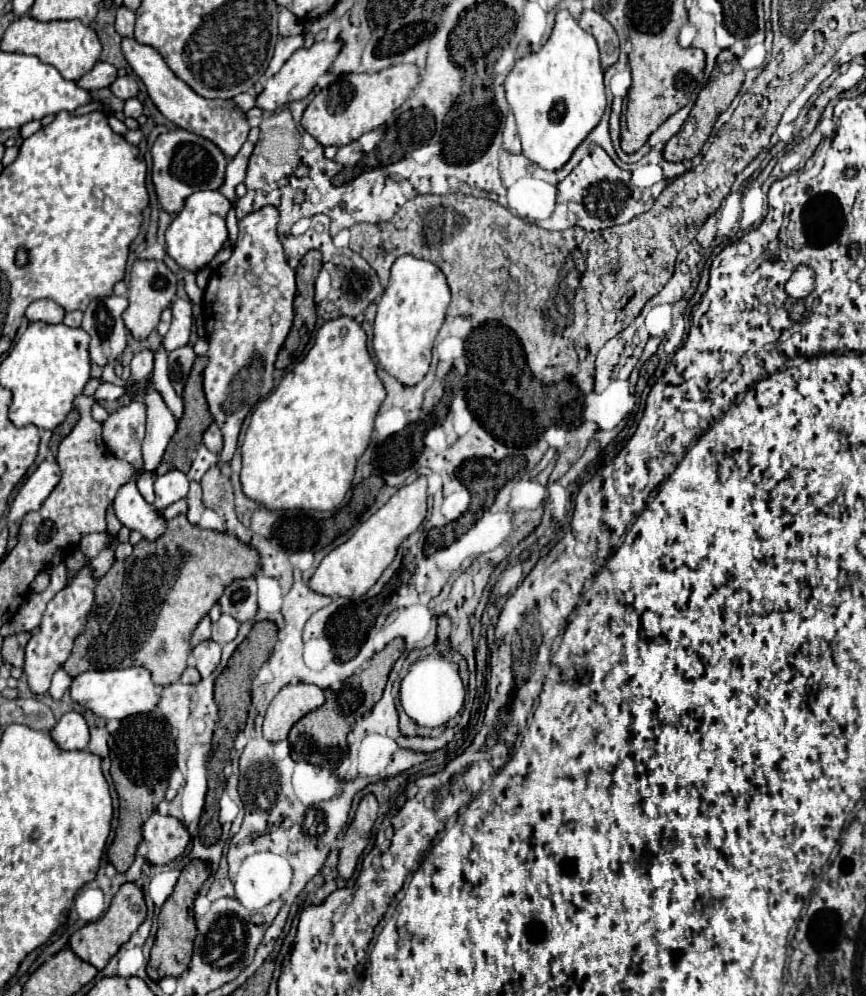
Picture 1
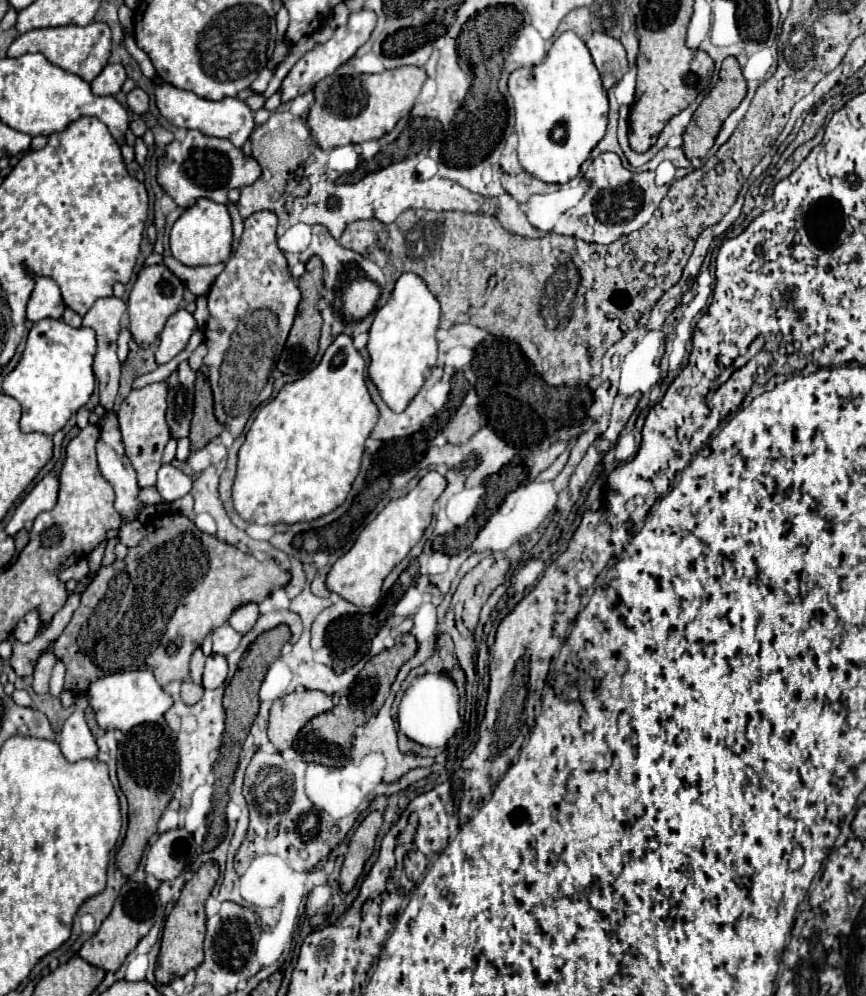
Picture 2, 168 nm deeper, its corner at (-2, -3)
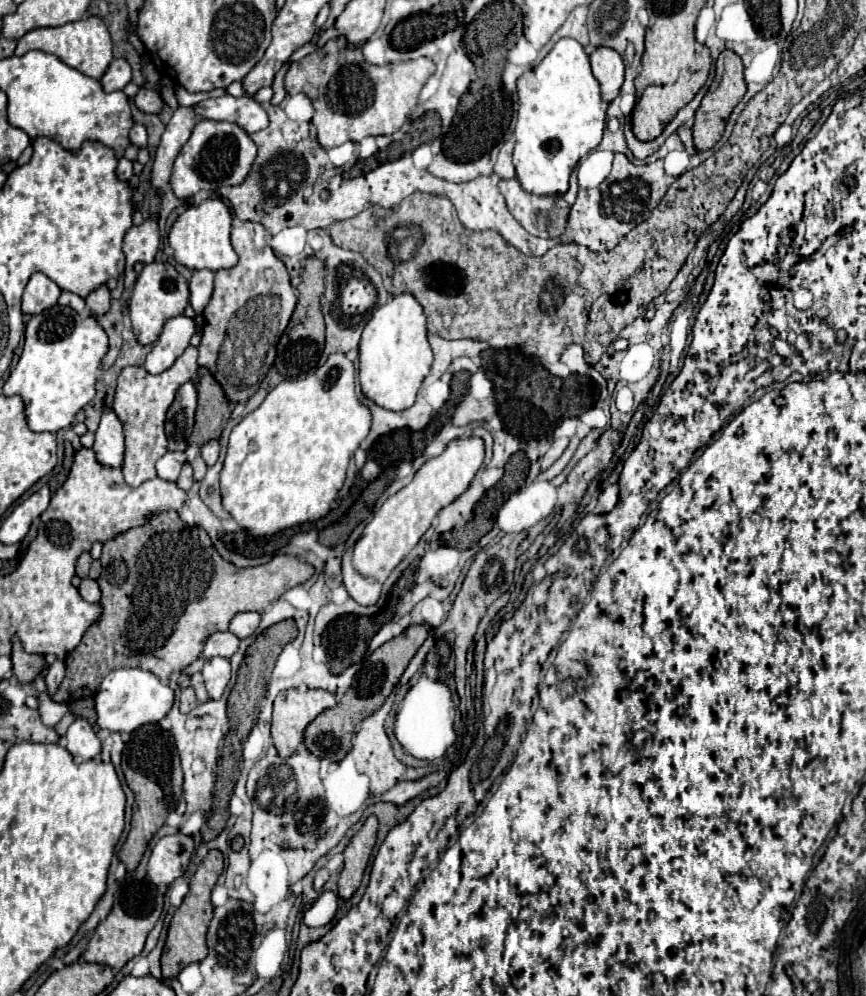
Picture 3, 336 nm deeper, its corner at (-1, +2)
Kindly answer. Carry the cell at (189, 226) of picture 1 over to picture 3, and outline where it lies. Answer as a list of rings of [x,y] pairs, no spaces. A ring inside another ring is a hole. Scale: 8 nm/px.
[[[208,198],[196,206],[190,206],[184,214],[176,218],[172,224],[168,242],[174,250],[174,260],[188,270],[212,270],[218,272],[222,268],[232,268],[238,264],[238,254],[230,244],[230,228],[232,228],[232,212],[230,208],[218,200]]]

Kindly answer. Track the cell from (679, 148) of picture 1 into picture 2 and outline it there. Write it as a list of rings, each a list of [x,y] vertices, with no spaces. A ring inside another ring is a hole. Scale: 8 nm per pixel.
[[[727,57],[723,61],[723,67],[721,67],[721,73],[719,73],[717,85],[701,101],[701,105],[693,113],[693,119],[691,119],[691,123],[689,123],[689,127],[687,127],[685,135],[683,135],[683,153],[685,153],[687,159],[693,159],[693,157],[703,159],[707,155],[707,151],[715,143],[715,137],[717,137],[723,121],[729,117],[729,113],[733,109],[739,107],[739,103],[745,99],[745,93],[747,93],[747,85],[745,85],[745,77],[741,73],[741,67],[739,67],[739,63],[737,63],[735,57]]]

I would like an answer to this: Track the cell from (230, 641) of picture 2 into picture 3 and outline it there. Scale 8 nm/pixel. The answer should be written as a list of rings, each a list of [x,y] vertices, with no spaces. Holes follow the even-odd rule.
[[[216,632],[206,640],[204,646],[204,658],[214,658],[214,656],[222,656],[222,658],[230,658],[232,654],[236,654],[240,640],[232,634],[232,632]]]

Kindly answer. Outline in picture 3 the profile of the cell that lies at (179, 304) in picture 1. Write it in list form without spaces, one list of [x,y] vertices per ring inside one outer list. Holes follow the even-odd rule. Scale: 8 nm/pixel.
[[[186,316],[170,318],[164,324],[164,330],[156,340],[152,352],[146,356],[144,368],[150,374],[162,374],[164,370],[168,370],[176,362],[176,358],[182,356],[182,352],[190,346],[190,338],[194,332],[196,324],[192,318]]]

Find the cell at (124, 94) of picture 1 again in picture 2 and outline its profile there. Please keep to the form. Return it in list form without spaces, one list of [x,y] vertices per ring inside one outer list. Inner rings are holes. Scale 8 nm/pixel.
[[[135,87],[133,91],[127,93],[127,105],[135,115],[143,115],[149,107],[149,95],[143,89]]]

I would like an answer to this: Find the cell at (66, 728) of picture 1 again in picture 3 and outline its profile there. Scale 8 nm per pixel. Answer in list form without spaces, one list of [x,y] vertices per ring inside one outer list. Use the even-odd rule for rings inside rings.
[[[76,718],[66,732],[66,748],[76,762],[86,762],[102,752],[102,744],[94,734],[92,726],[84,718]]]

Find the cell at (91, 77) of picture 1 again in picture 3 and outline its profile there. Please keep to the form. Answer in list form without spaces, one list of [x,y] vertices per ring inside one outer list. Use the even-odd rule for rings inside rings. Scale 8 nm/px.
[[[124,58],[112,60],[112,64],[110,64],[110,68],[106,70],[106,74],[100,78],[100,82],[102,82],[102,86],[104,86],[106,92],[122,90],[130,80],[132,80],[130,64],[128,64]]]

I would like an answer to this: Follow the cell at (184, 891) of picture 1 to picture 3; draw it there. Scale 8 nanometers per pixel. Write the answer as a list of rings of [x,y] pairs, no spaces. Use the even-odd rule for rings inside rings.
[[[210,850],[206,854],[206,858],[200,862],[198,870],[194,872],[192,880],[190,880],[190,892],[184,898],[182,906],[178,908],[178,912],[174,914],[170,928],[168,928],[168,940],[166,940],[166,952],[162,956],[162,976],[166,980],[176,978],[178,972],[192,964],[192,962],[202,962],[208,954],[208,946],[206,946],[206,932],[208,932],[208,924],[212,920],[212,902],[210,902],[210,892],[218,880],[218,876],[222,874],[224,868],[224,856],[220,850]]]

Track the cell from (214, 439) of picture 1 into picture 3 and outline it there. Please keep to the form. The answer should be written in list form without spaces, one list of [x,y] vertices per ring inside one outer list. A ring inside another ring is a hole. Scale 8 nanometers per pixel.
[[[210,440],[208,444],[202,446],[202,458],[208,466],[212,466],[216,460],[218,460],[218,454],[220,454],[220,444],[218,440]]]

